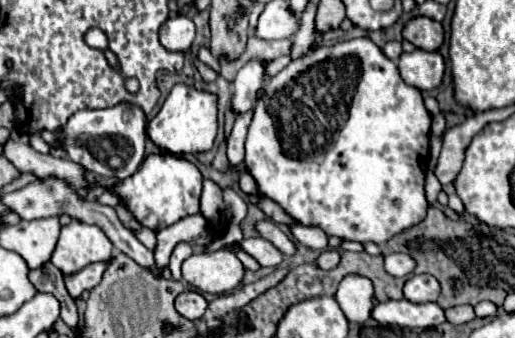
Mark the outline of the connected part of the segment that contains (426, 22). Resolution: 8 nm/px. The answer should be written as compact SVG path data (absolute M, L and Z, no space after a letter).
M415 16L403 26L403 38L423 50L439 50L443 44L443 26L437 20Z

